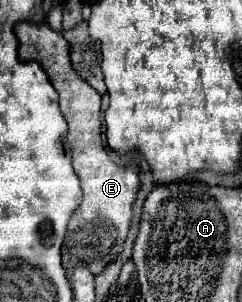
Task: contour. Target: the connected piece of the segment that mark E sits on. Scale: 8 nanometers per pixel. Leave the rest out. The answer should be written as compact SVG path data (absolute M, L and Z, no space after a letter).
M20 24L16 32L20 60L36 60L48 74L52 86L60 94L60 110L68 122L68 142L72 146L72 166L82 182L84 200L74 212L64 240L62 262L66 270L74 266L86 266L94 276L102 274L106 264L114 262L128 238L132 222L132 206L140 188L136 162L120 166L112 160L102 144L102 122L100 122L100 94L84 82L70 66L70 46L56 34L48 24Z

